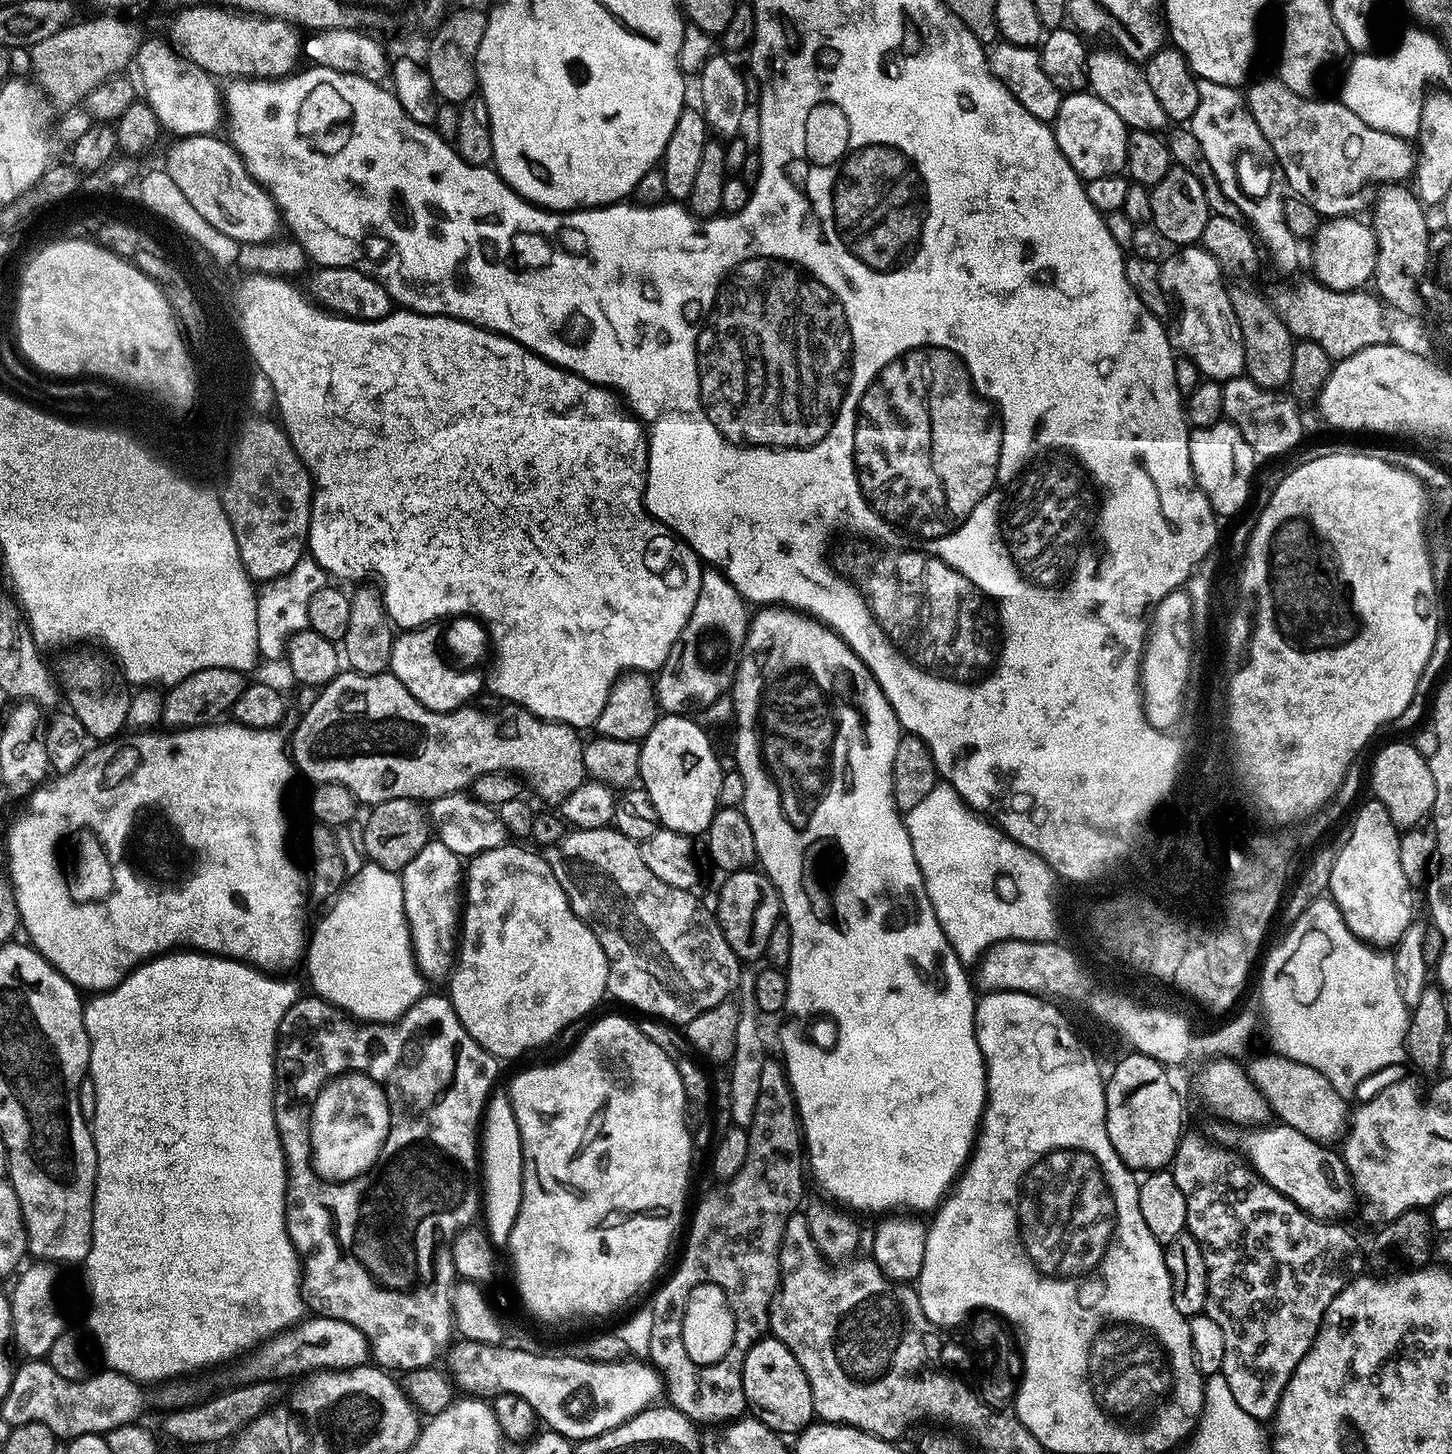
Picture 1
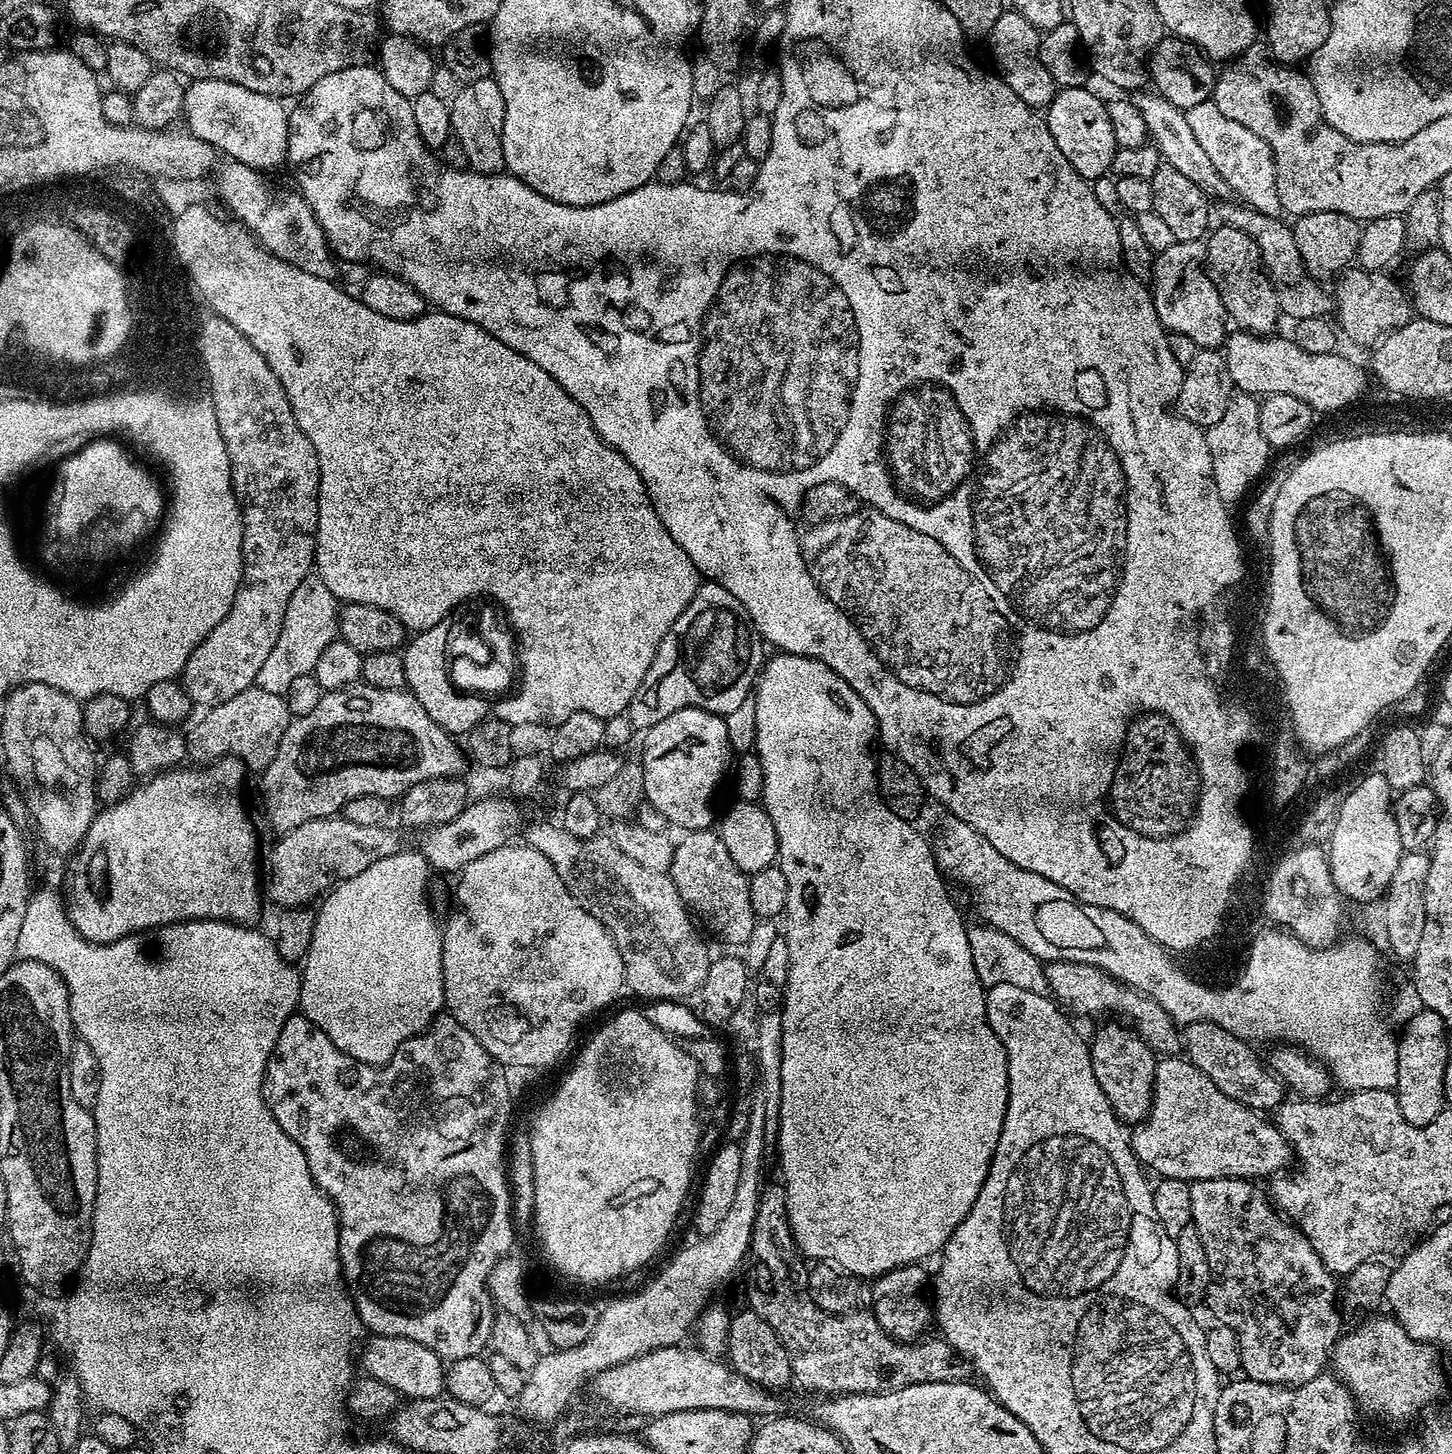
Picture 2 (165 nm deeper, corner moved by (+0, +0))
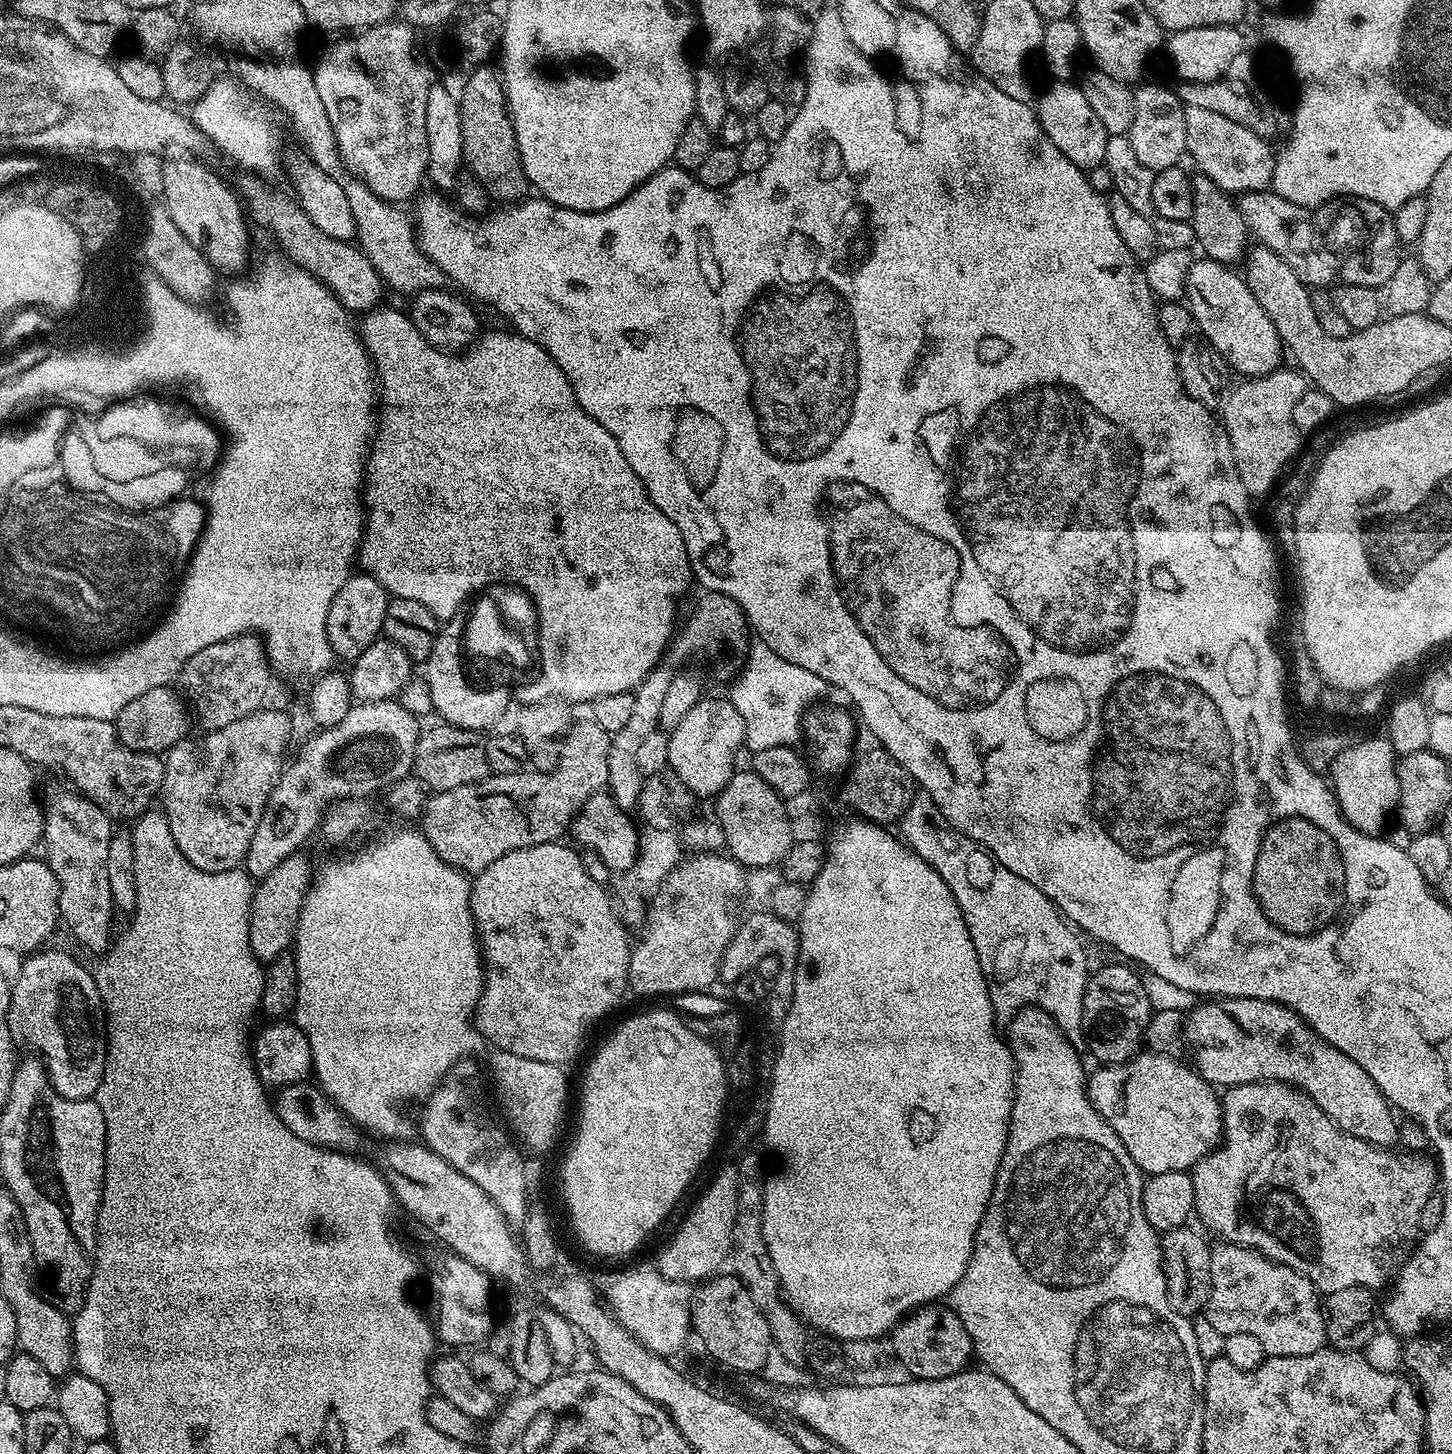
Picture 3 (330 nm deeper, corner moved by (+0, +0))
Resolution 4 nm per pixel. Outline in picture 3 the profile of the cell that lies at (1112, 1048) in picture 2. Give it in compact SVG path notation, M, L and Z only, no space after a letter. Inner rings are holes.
M1127 963L1108 964L1088 977L1082 1002L1082 1022L1086 1052L1101 1065L1124 1064L1141 1051L1144 1030L1154 1009L1146 998L1141 973ZM1128 967L1128 968L1127 968ZM1136 972L1137 973L1136 973ZM1141 1044L1141 1045L1140 1045Z

